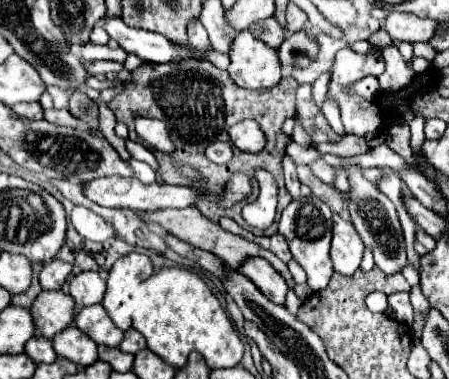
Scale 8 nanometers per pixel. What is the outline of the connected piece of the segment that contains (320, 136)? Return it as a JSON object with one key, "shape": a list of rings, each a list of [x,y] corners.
{"shape":[[[300,85],[296,91],[296,117],[302,123],[304,131],[312,135],[314,143],[324,143],[324,141],[340,141],[340,135],[336,135],[328,121],[324,119],[322,111],[314,105],[312,101],[312,89],[310,85]]]}

